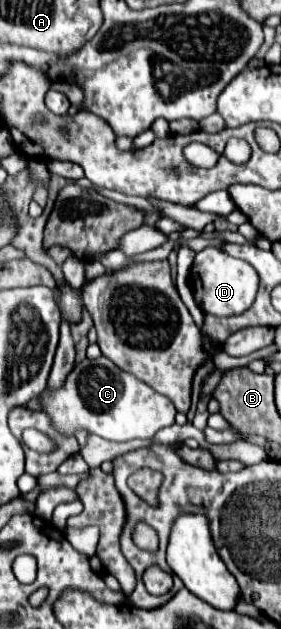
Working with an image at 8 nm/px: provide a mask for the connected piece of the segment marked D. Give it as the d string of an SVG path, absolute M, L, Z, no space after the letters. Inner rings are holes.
M217 245L217 247L205 247L201 253L195 255L191 275L189 275L189 287L193 291L197 305L205 313L229 317L229 315L243 313L245 307L253 303L259 287L259 277L247 261L227 255L223 247Z

